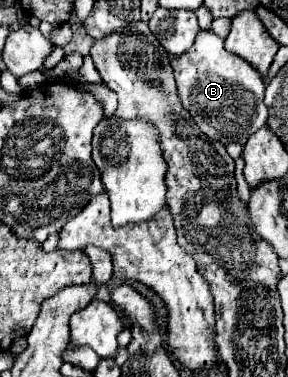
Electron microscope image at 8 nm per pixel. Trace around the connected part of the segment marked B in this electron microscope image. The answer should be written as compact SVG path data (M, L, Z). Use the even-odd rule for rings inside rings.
M199 32L191 50L173 58L173 70L183 108L191 112L197 126L209 138L219 140L221 144L243 144L267 122L267 106L263 102L265 78L261 78L261 74L257 74L243 58L227 52L217 34Z

